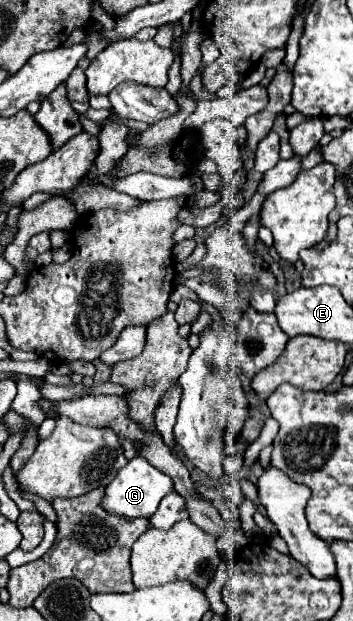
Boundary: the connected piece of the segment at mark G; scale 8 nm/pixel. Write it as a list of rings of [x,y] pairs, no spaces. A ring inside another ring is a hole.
[[[134,458],[130,460],[118,474],[116,478],[106,486],[106,496],[102,500],[102,506],[110,512],[110,514],[122,514],[126,518],[150,518],[160,500],[170,494],[174,490],[172,478],[164,472],[160,472],[158,468],[152,468],[152,464],[148,464],[148,460],[144,458]]]

